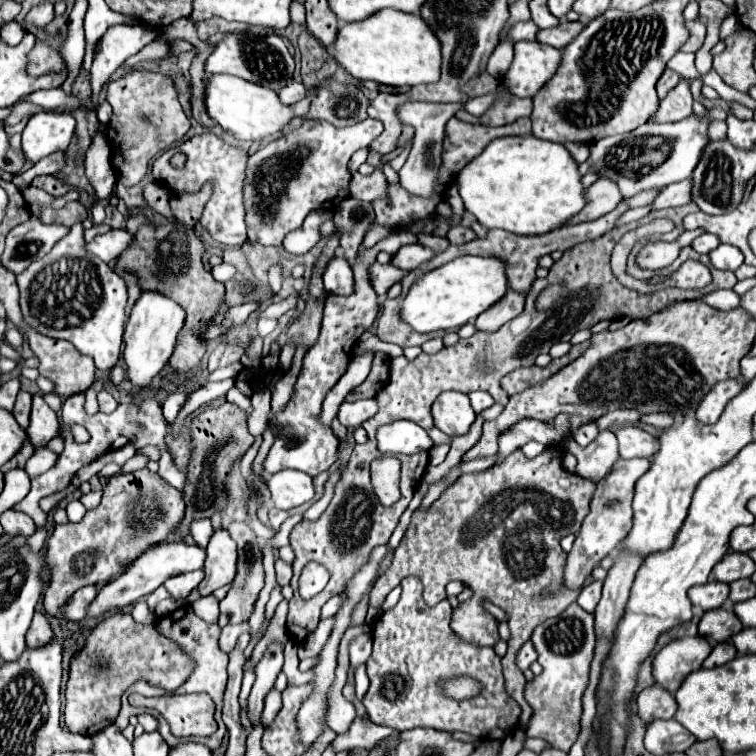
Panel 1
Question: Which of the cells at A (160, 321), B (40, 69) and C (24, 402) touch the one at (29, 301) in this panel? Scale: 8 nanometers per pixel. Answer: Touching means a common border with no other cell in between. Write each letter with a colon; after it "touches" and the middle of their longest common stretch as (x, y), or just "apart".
A: touches (124, 328)
B: apart
C: apart

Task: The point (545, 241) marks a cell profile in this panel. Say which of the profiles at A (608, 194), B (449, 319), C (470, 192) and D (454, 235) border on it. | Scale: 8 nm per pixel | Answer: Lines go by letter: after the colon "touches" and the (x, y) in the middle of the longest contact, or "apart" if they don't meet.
A: touches (596, 218)
B: touches (479, 256)
C: touches (526, 235)
D: touches (463, 243)

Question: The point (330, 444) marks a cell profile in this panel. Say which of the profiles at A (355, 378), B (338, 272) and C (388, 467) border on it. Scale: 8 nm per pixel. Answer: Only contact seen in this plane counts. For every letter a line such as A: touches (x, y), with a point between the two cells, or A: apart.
A: touches (328, 392)
B: touches (352, 288)
C: apart

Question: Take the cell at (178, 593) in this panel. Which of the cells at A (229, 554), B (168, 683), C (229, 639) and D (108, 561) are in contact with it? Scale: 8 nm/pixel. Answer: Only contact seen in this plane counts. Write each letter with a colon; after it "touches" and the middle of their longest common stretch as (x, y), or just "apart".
A: touches (203, 577)
B: apart
C: apart
D: apart

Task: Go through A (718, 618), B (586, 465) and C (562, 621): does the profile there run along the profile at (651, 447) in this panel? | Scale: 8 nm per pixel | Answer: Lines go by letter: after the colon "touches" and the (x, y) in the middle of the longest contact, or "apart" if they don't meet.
A: apart
B: touches (617, 442)
C: apart

